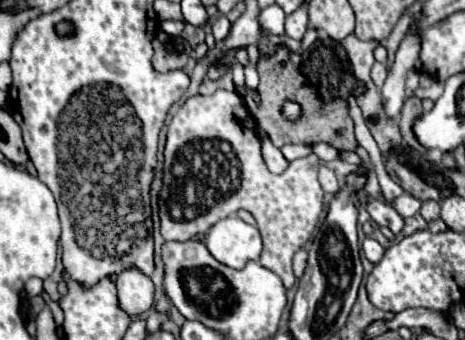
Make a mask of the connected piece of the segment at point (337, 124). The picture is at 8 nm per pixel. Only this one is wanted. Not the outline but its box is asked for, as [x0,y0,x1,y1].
[257,37,365,151]

